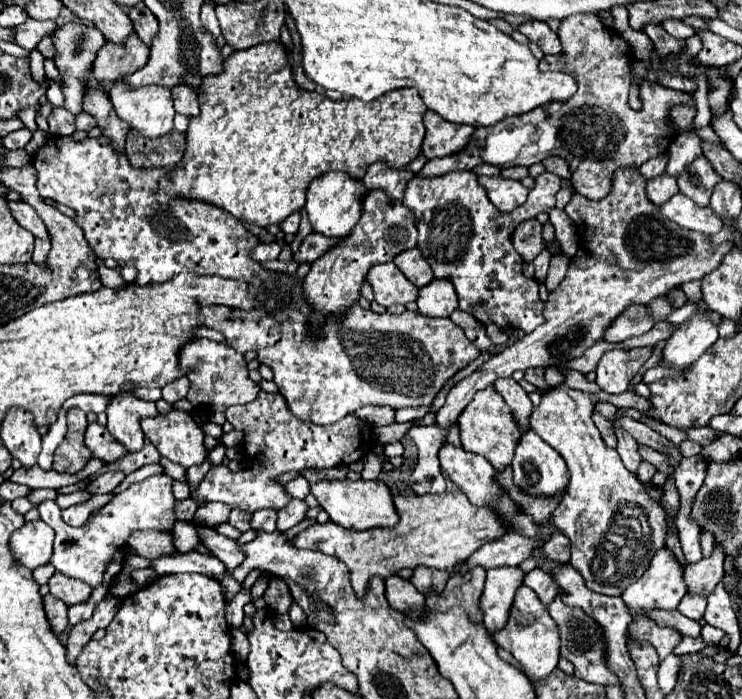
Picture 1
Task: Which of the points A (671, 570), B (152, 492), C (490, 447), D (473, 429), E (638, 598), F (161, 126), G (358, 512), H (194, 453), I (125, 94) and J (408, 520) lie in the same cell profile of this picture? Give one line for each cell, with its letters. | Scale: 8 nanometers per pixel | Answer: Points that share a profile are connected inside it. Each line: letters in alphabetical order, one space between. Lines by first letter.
A E
B
C D
F I
G
H
J

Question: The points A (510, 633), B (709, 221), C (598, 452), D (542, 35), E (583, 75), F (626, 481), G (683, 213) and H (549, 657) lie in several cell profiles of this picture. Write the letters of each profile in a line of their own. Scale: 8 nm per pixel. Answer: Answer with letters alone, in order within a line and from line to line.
A H
B G
C F
D
E

